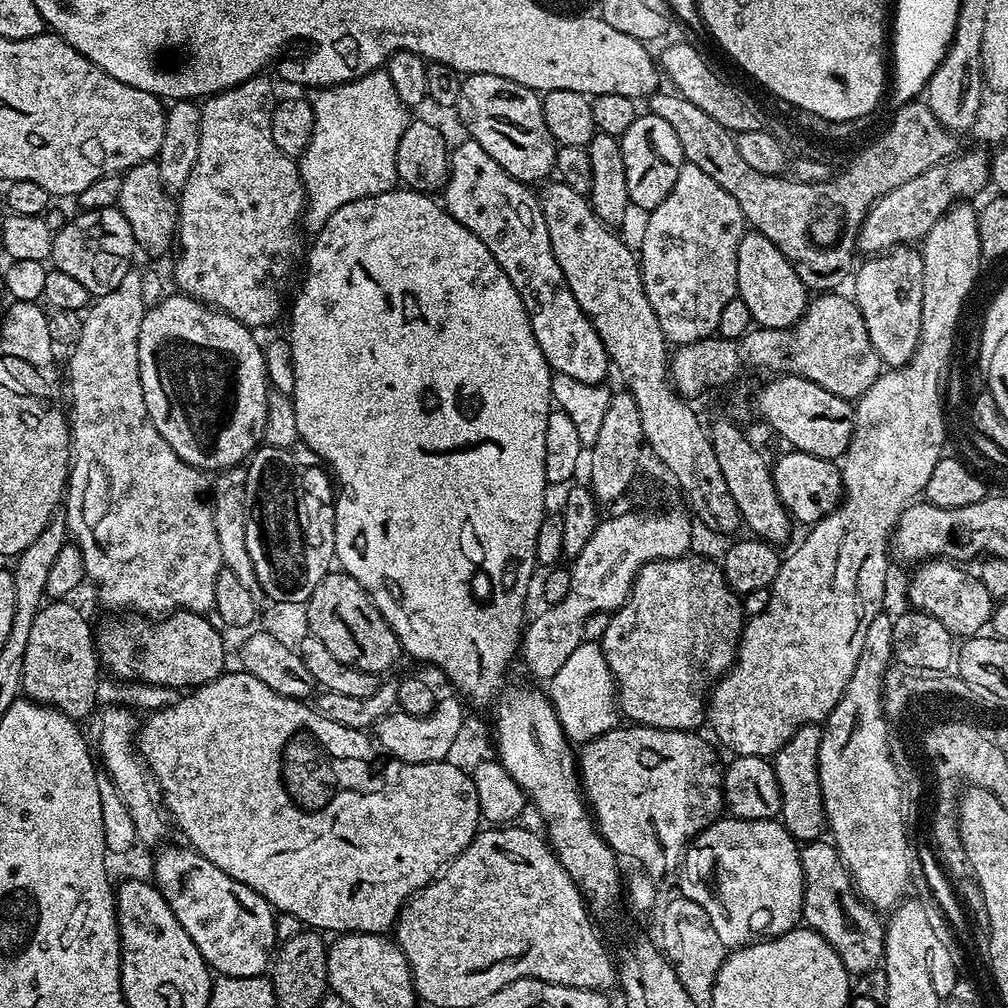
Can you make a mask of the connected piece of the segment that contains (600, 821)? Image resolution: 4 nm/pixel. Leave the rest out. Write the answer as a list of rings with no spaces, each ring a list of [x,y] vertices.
[[[617,726],[610,729],[606,734],[594,738],[588,744],[583,745],[578,752],[578,771],[580,783],[584,790],[584,799],[594,817],[596,827],[600,830],[600,837],[611,846],[617,857],[625,858],[629,856],[632,860],[637,860],[641,864],[643,871],[648,877],[657,882],[663,882],[668,875],[675,873],[679,869],[684,859],[684,849],[688,847],[691,840],[702,831],[709,828],[716,819],[725,811],[724,807],[724,773],[722,771],[722,760],[716,757],[716,752],[703,740],[696,736],[695,731],[675,732],[669,728],[645,728],[643,726]]]

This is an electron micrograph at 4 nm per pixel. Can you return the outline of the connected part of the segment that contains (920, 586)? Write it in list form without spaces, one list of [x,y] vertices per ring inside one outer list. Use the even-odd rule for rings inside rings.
[[[943,558],[925,561],[913,571],[908,594],[917,611],[937,618],[953,637],[965,640],[979,635],[991,623],[996,601],[983,586],[979,575],[962,568],[965,567]]]

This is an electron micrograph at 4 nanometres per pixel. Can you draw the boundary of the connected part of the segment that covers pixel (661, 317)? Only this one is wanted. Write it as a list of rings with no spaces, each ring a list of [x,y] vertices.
[[[686,162],[678,174],[678,182],[674,182],[674,190],[670,190],[668,197],[657,208],[651,209],[647,216],[648,225],[644,228],[644,245],[638,248],[638,259],[642,265],[646,298],[649,299],[650,306],[653,307],[654,314],[657,315],[662,334],[665,336],[667,343],[672,346],[694,343],[695,340],[711,337],[716,332],[718,318],[722,314],[723,308],[726,307],[726,302],[737,299],[738,296],[736,290],[738,242],[744,237],[746,231],[746,221],[738,202],[734,202],[734,198],[730,198],[730,194],[726,194],[726,190],[722,190],[722,186],[718,186],[718,182],[714,182],[714,178],[707,176],[703,170],[698,170],[698,166]]]

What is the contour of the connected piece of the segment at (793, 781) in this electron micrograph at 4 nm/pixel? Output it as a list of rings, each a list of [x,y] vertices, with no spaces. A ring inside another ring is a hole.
[[[804,724],[784,743],[772,760],[772,769],[780,787],[778,819],[797,842],[819,840],[826,828],[822,790],[818,778],[818,750],[822,746],[823,737],[824,729],[820,724]]]

